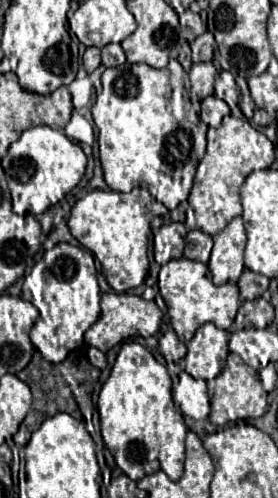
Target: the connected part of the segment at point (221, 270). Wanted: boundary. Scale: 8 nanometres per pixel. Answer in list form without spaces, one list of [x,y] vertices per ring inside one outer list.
[[[236,217],[228,227],[214,237],[214,249],[208,261],[212,281],[216,285],[236,283],[244,271],[244,247],[246,231],[242,217]]]

